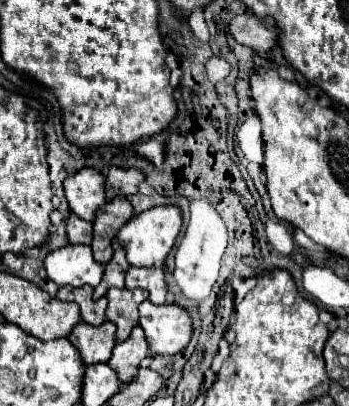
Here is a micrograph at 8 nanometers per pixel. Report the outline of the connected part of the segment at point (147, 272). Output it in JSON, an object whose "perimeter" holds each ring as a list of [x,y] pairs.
{"perimeter":[[[128,268],[126,274],[126,288],[144,288],[150,292],[148,300],[154,304],[166,302],[166,282],[164,282],[164,270],[162,268]]]}

